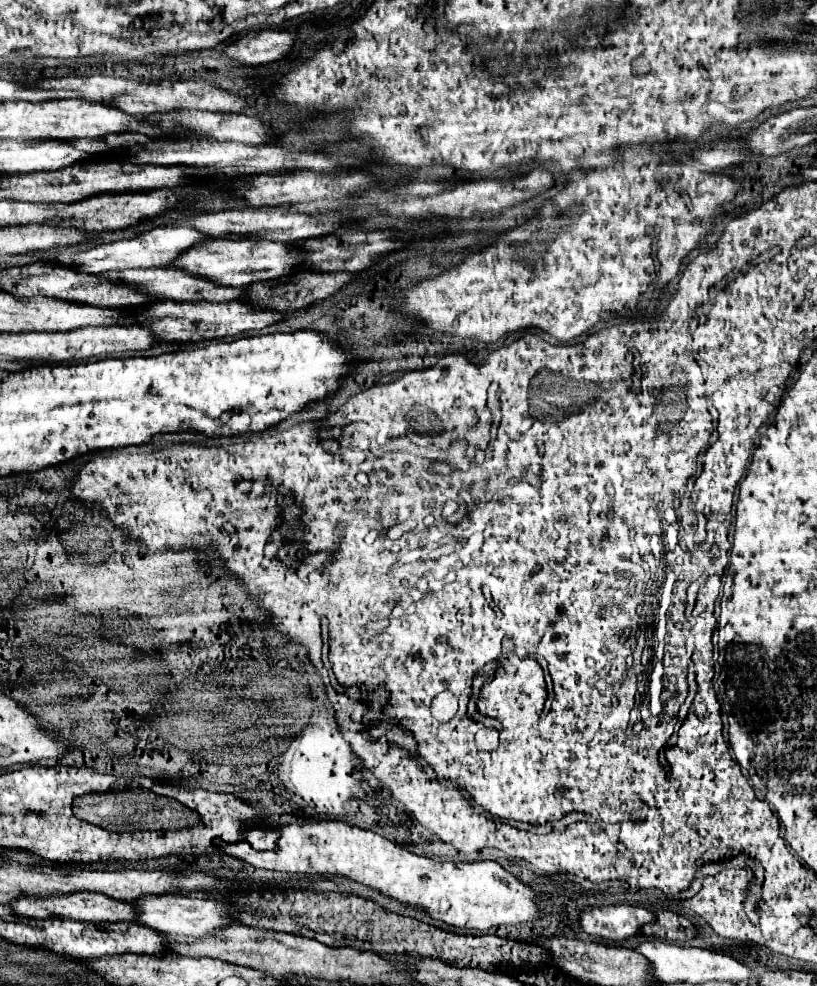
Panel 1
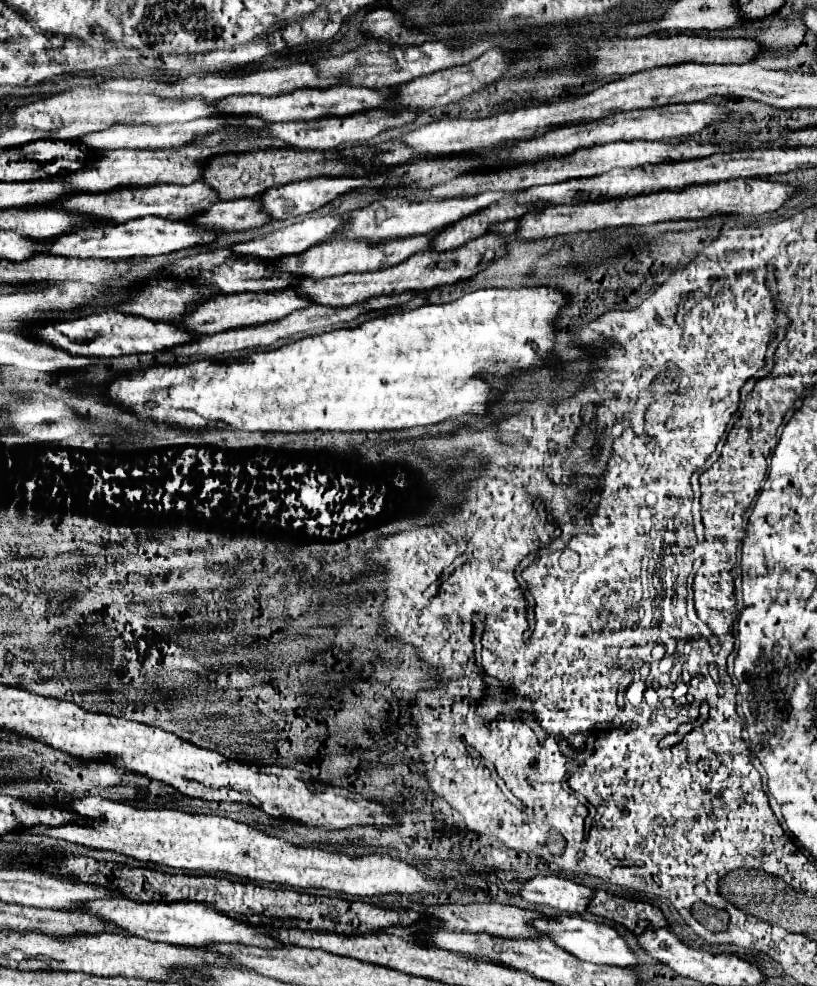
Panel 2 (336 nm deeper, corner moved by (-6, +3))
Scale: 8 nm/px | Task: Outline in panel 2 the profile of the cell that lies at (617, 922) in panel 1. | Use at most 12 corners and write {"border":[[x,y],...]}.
{"border":[[534,876],[520,894],[532,904],[584,914],[594,890],[558,876]]}

